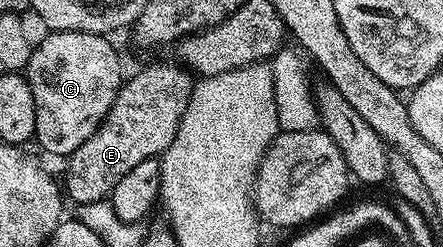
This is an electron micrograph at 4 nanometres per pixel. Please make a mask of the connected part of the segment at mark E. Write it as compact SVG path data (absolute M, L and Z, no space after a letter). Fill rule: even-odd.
M154 63L123 82L116 101L112 101L112 109L108 109L96 133L92 133L92 137L65 160L64 191L69 202L71 199L72 204L79 205L109 199L112 189L116 189L116 184L135 165L140 165L140 161L158 159L168 145L172 145L172 137L176 137L180 117L184 117L184 109L188 109L196 82L187 68L173 66Z

